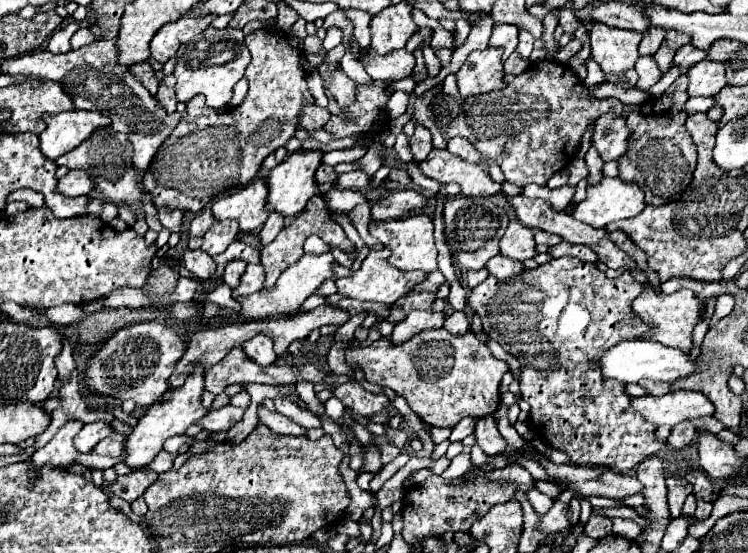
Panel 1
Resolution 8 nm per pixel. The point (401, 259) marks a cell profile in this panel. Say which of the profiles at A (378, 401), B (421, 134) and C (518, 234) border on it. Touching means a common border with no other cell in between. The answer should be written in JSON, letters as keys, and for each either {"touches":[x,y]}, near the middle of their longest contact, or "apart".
{"A":"apart","B":"apart","C":"apart"}

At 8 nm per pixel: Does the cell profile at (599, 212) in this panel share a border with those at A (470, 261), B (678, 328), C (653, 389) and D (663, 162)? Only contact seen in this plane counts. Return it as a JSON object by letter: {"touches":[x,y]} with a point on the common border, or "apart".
{"A":"apart","B":"apart","C":"apart","D":{"touches":[637,185]}}

